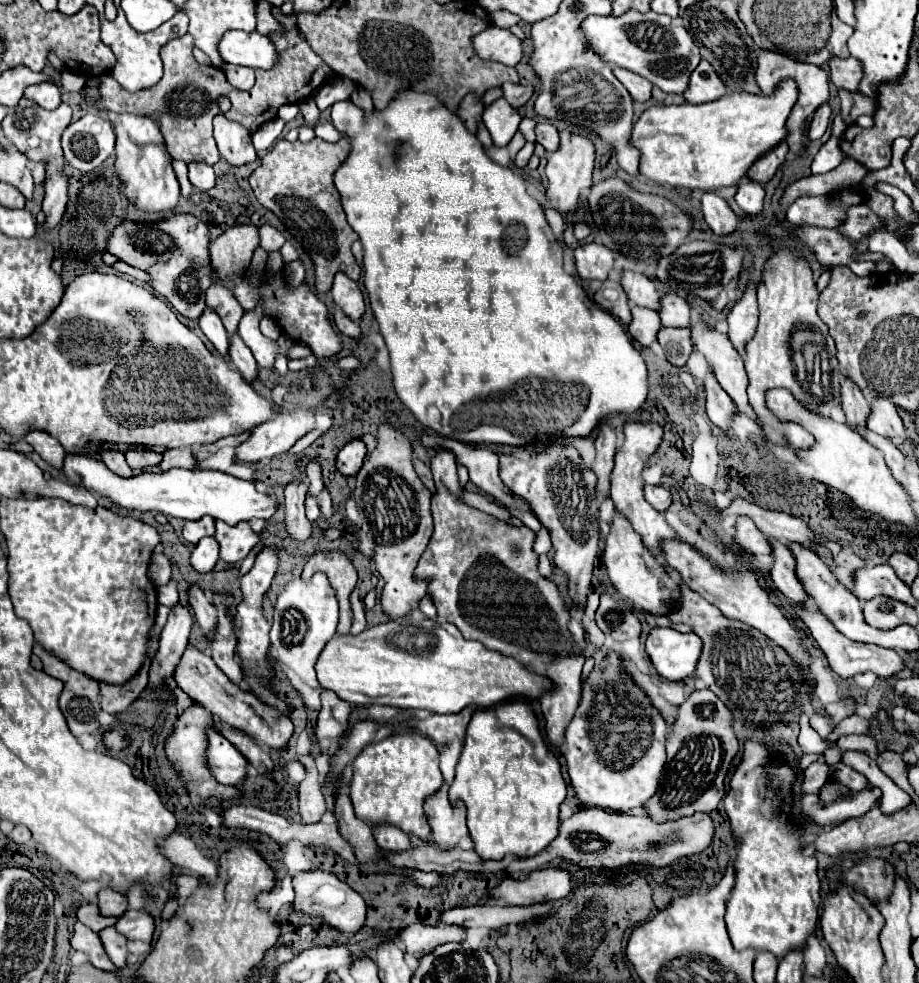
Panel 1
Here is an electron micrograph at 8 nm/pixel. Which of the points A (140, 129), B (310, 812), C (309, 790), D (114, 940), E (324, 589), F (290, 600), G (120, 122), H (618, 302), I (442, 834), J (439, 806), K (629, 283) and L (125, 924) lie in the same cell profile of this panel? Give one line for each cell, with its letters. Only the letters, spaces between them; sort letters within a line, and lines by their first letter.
A G
B C
D
E F
H
I J
K
L

